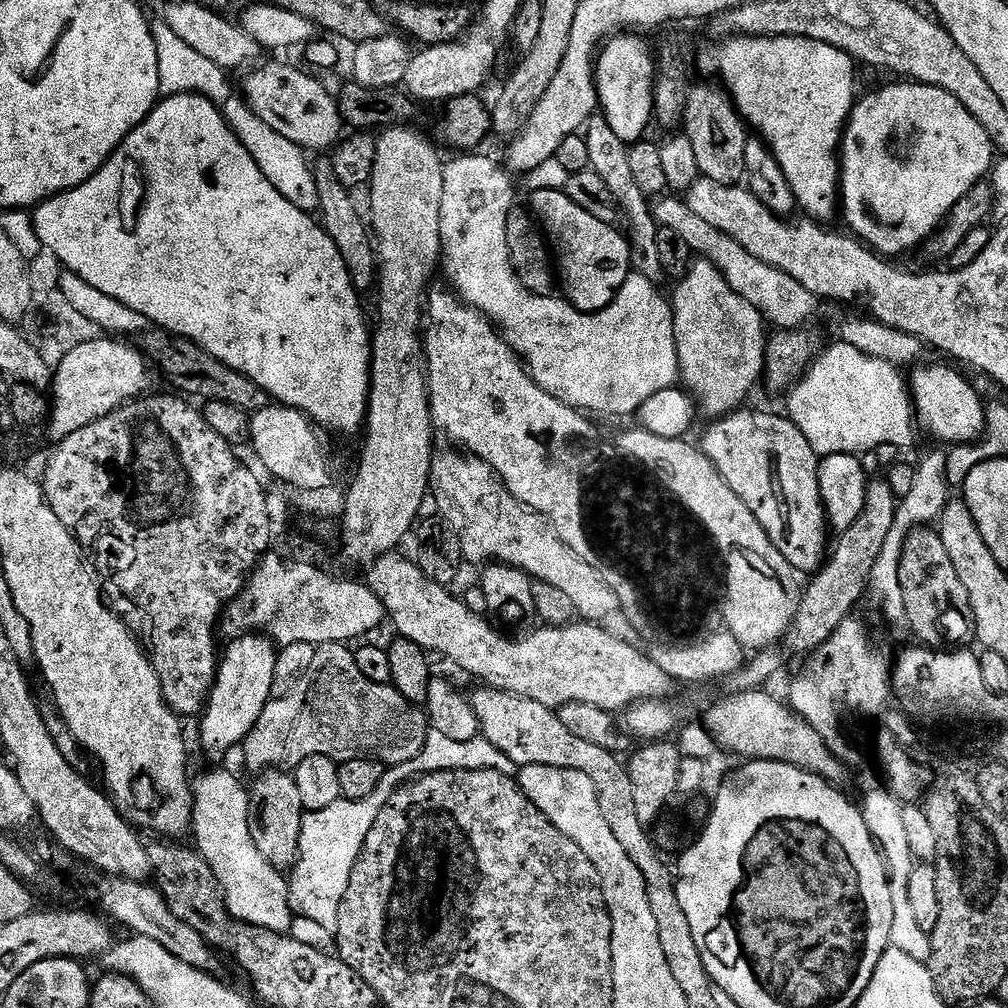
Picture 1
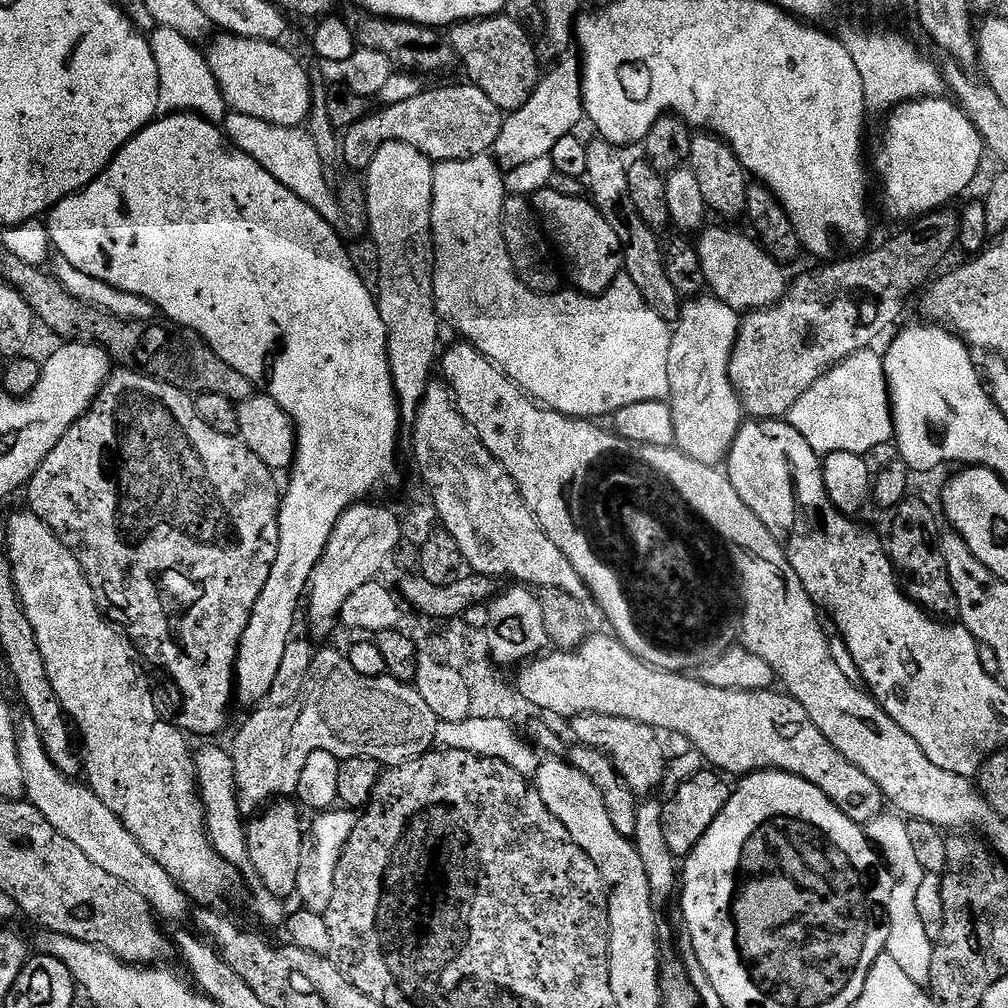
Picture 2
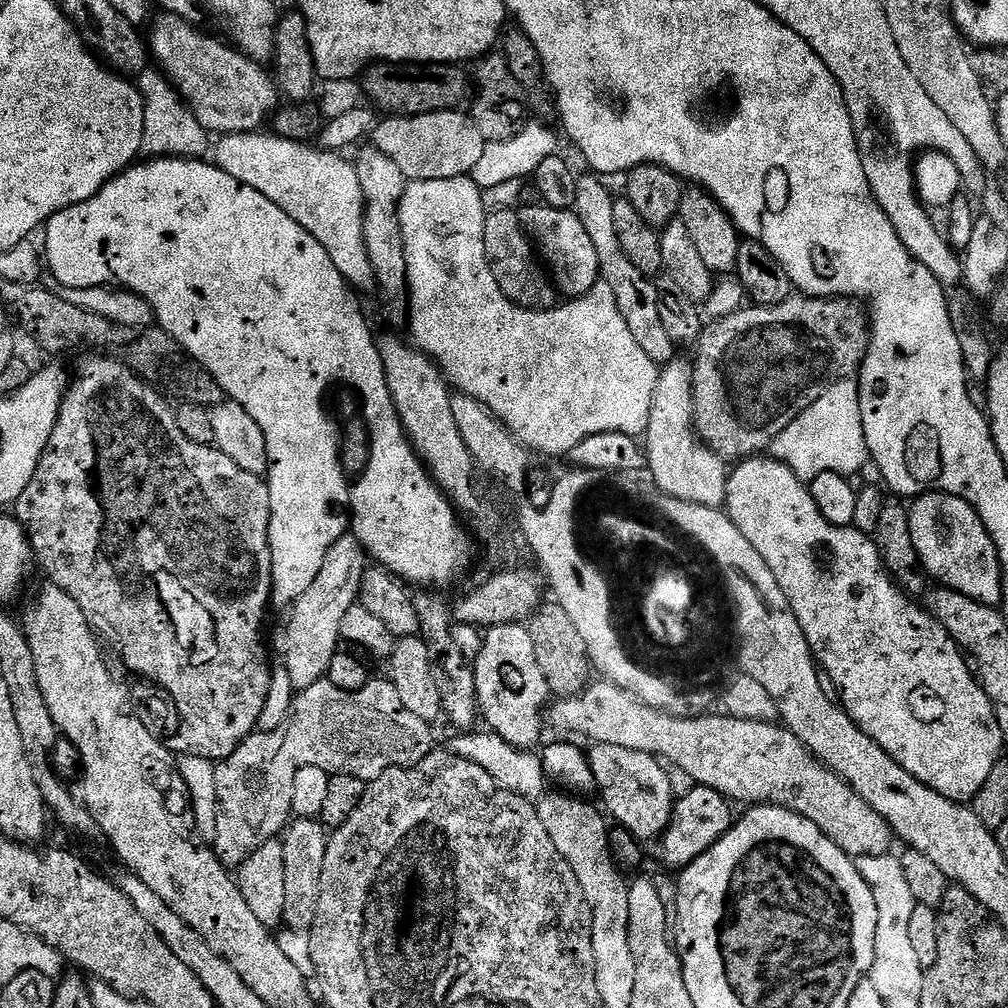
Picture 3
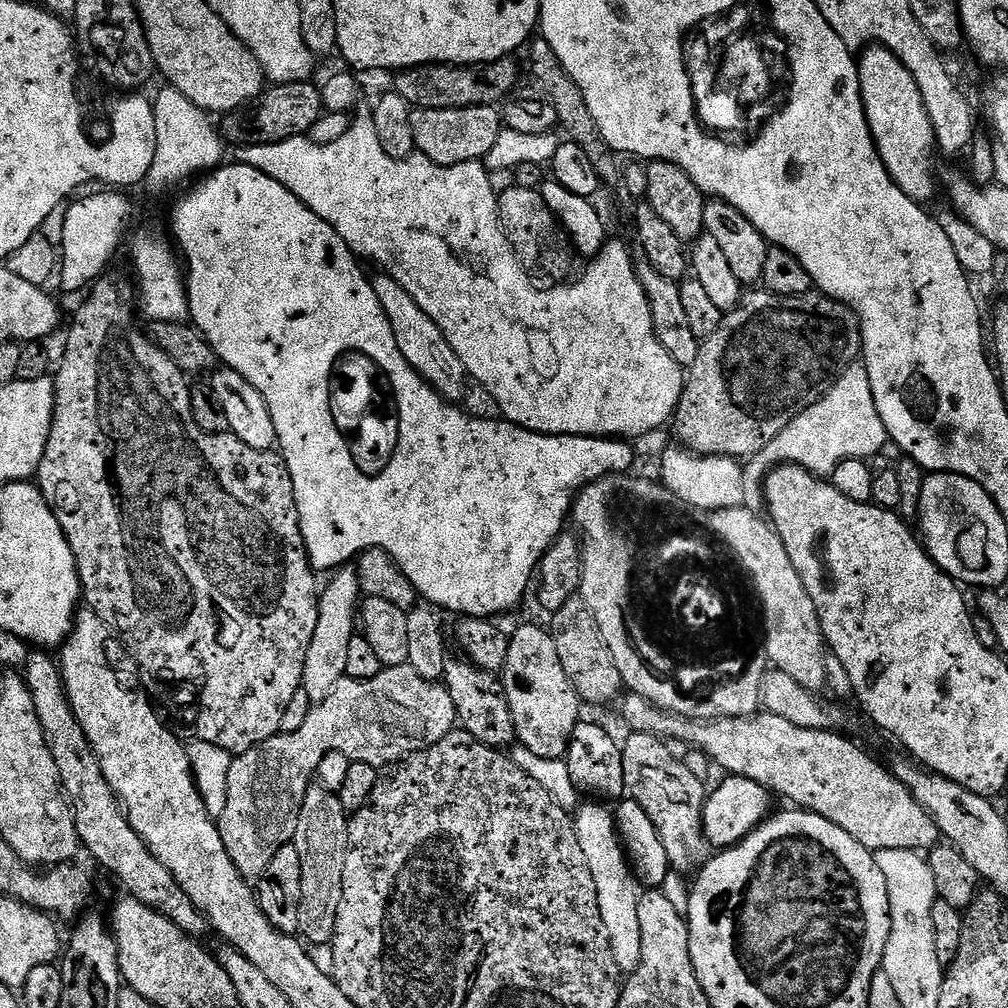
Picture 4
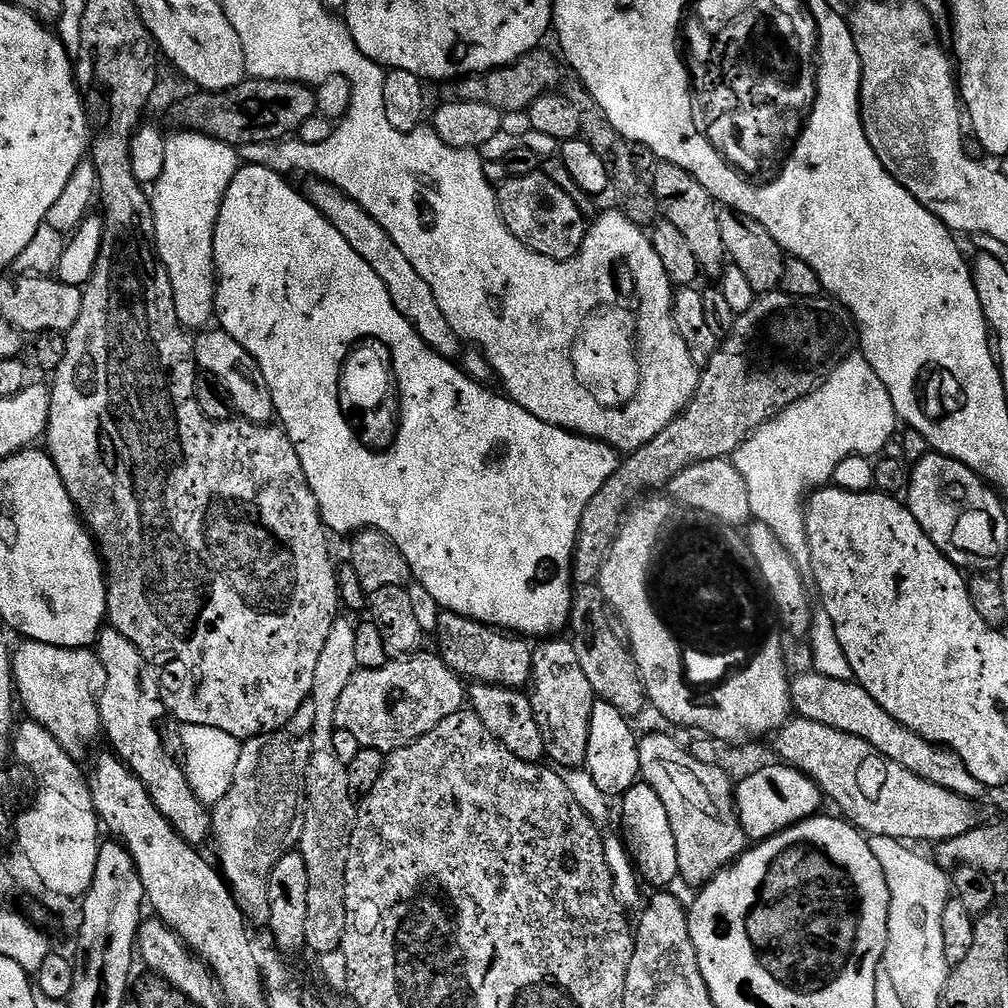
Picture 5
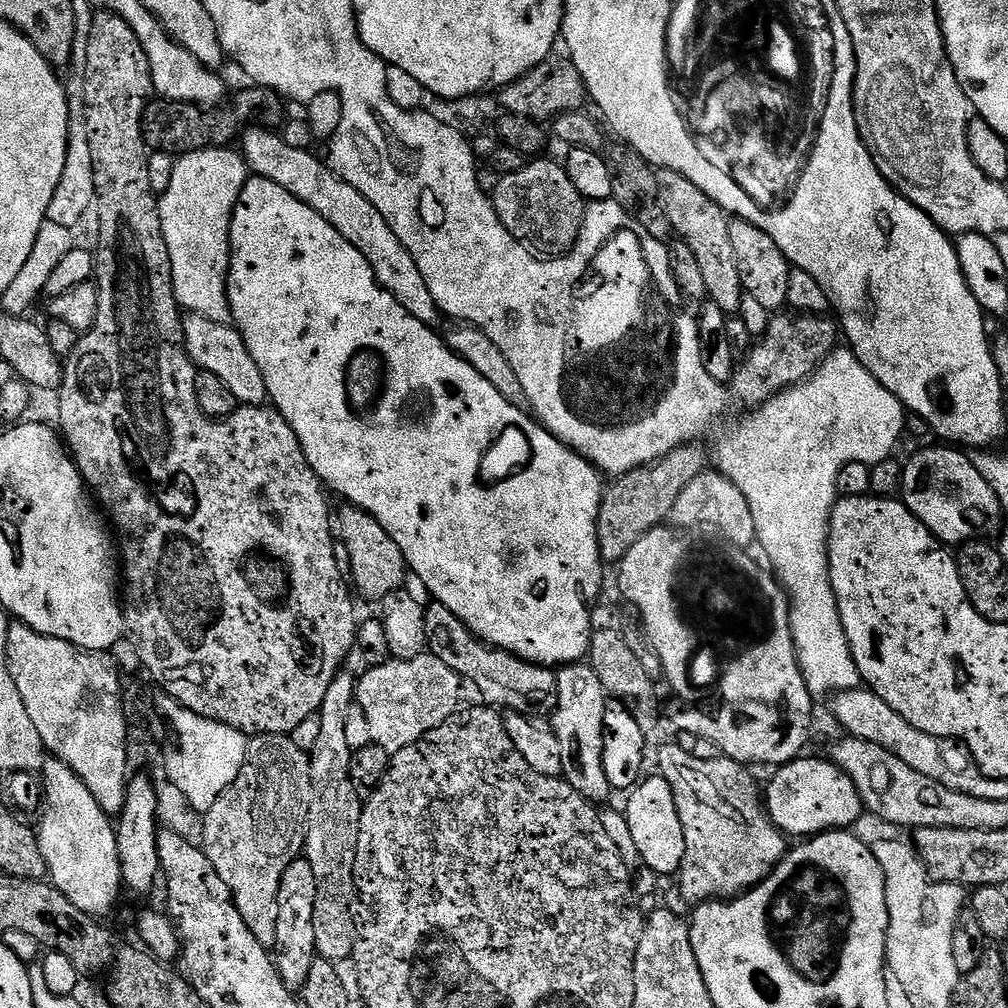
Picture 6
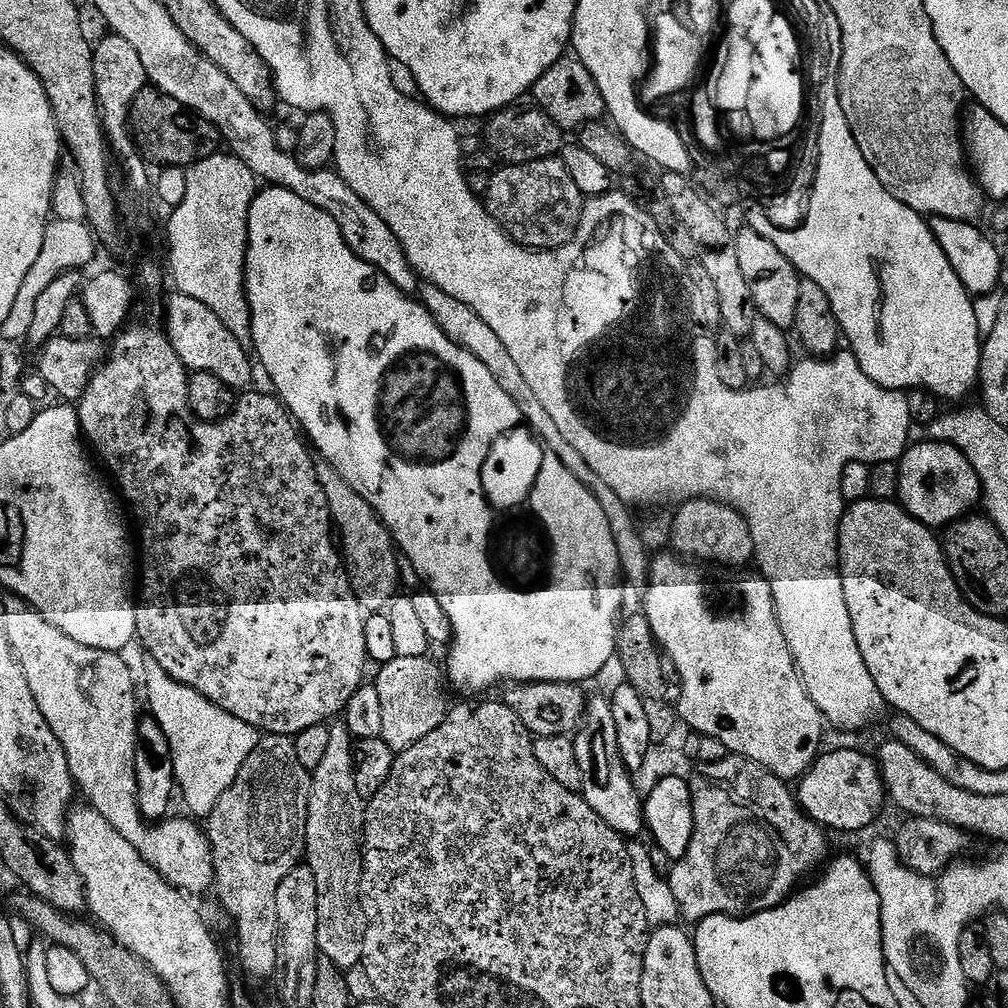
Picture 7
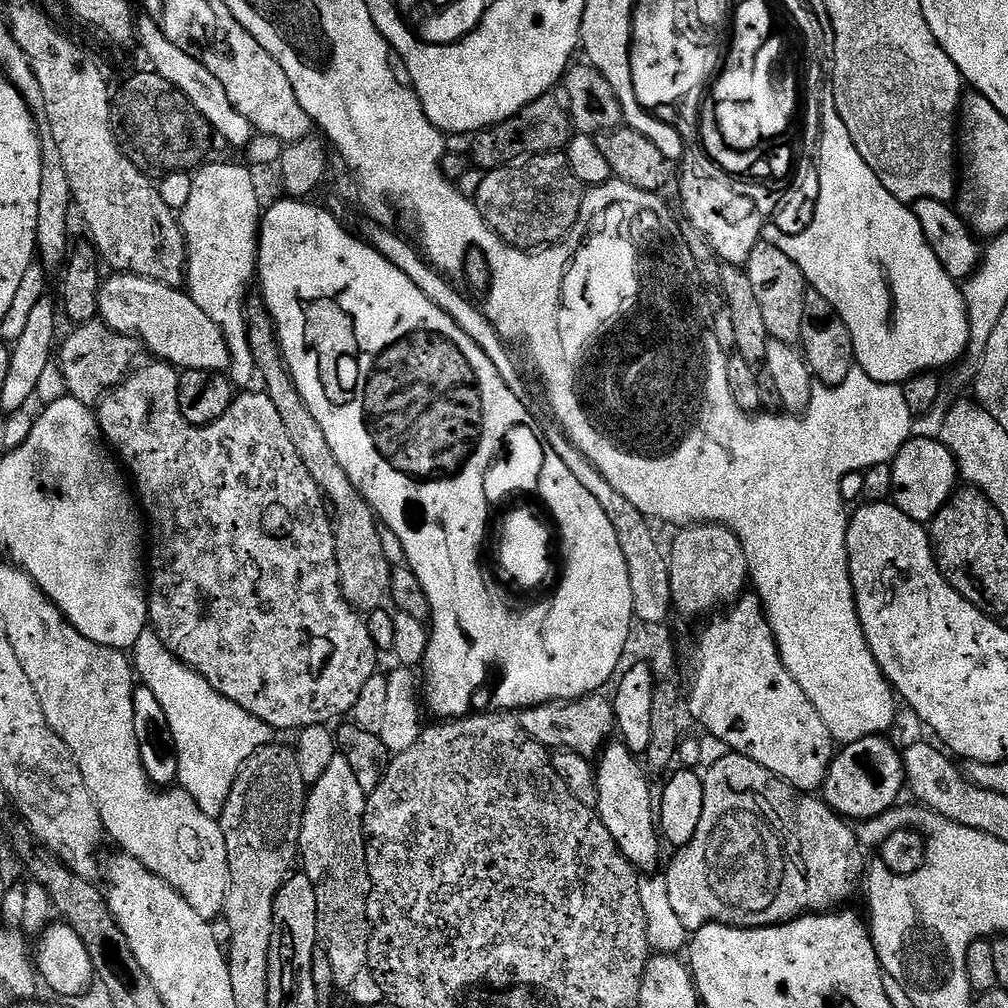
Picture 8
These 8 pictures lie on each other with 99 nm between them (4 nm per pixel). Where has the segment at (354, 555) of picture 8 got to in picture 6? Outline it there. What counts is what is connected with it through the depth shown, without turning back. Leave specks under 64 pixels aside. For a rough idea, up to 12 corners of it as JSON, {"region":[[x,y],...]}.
{"region":[[338,512],[357,593],[403,589],[402,550],[371,514]]}

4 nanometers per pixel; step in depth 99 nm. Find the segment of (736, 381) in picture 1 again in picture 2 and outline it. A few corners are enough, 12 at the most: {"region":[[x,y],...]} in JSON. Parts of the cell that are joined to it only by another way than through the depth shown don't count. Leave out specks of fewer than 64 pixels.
{"region":[[689,299],[668,351],[670,432],[725,463],[742,427],[728,363],[741,317]]}

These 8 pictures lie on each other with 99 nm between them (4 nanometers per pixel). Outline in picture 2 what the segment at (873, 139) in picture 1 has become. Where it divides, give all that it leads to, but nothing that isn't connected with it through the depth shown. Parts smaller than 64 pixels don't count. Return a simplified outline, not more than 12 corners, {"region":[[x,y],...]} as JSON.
{"region":[[951,99],[901,105],[876,152],[884,204],[937,211],[972,184],[986,149]]}

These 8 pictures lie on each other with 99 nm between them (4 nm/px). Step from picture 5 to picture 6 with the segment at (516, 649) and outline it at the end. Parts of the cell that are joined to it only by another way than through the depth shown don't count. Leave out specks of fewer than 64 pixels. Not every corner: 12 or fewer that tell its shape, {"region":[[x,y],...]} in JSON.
{"region":[[425,607],[429,653],[497,710],[556,711],[556,672]]}

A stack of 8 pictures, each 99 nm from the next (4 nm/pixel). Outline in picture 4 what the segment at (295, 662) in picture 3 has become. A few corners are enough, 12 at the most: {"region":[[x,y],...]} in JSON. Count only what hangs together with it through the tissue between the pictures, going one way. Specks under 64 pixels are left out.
{"region":[[355,567],[319,593],[302,692],[324,700],[345,679],[362,593]]}

